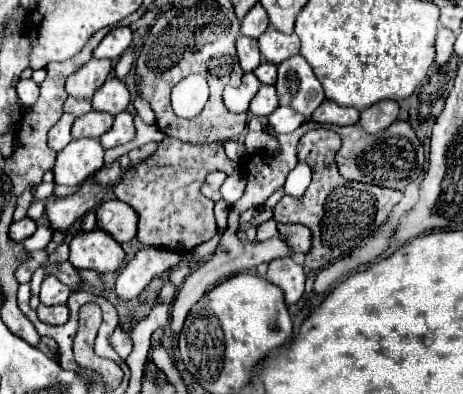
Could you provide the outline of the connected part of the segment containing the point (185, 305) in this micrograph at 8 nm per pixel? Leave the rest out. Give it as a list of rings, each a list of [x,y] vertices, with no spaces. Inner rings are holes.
[[[226,229],[226,233],[222,235],[222,243],[218,243],[216,253],[214,253],[208,261],[200,263],[200,265],[186,277],[186,281],[182,283],[182,287],[178,289],[176,299],[174,299],[174,303],[172,303],[172,309],[170,309],[170,331],[172,331],[172,335],[176,337],[176,335],[182,331],[182,323],[184,323],[184,319],[186,319],[190,307],[192,307],[192,305],[196,303],[196,299],[200,299],[208,289],[212,289],[214,285],[222,283],[224,279],[228,279],[228,277],[232,277],[232,275],[236,275],[236,273],[252,271],[252,269],[256,269],[260,263],[270,263],[270,261],[274,261],[274,259],[278,259],[278,257],[292,257],[292,251],[288,251],[288,243],[284,243],[282,239],[268,239],[268,241],[264,241],[264,243],[260,243],[260,241],[242,243],[232,229]]]

